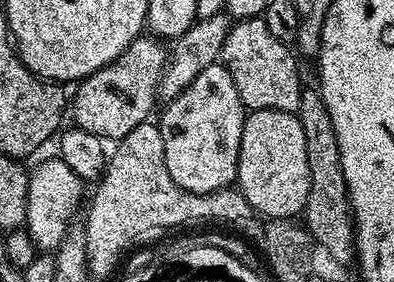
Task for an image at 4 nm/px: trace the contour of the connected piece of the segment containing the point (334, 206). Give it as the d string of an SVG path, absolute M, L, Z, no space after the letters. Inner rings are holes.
M302 90L296 115L303 125L303 137L307 137L307 165L311 169L311 193L307 193L303 223L318 248L325 247L326 253L337 263L352 264L355 259L353 212L349 210L347 181L343 177L339 141L335 141L335 125L331 125L331 113L327 113L320 90Z

